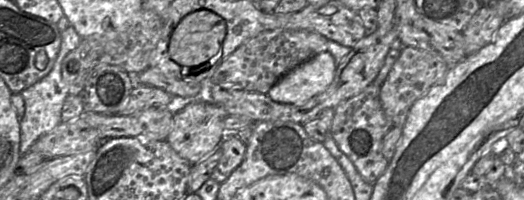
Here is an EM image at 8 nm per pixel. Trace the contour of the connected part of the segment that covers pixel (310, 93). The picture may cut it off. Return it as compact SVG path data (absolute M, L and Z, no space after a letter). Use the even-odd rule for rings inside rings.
M327 51L322 52L285 74L267 95L278 103L302 105L326 90L333 81L336 68L333 56Z

